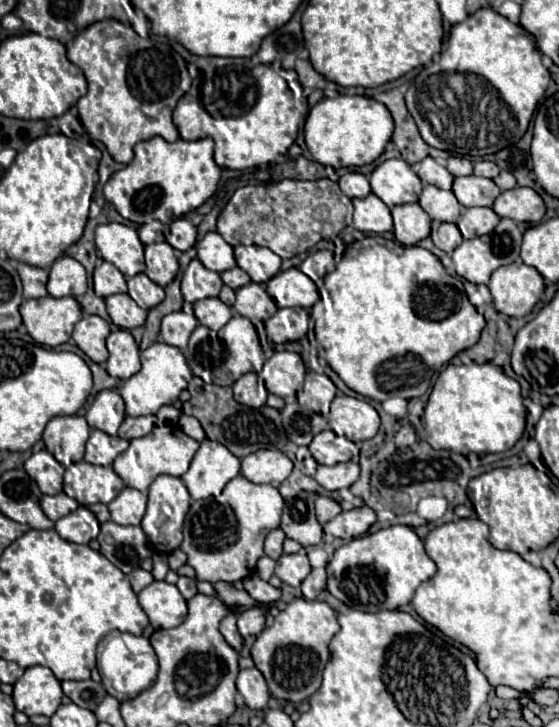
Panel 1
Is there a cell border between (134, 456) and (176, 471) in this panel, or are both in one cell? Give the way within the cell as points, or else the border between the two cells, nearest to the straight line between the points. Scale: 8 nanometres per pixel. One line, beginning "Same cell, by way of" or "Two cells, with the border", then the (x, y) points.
Same cell, by way of (135, 468), (150, 473), (172, 466)

